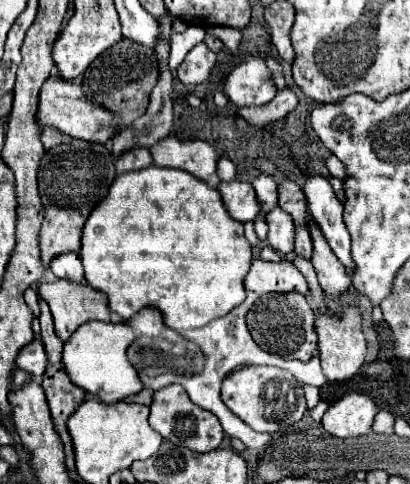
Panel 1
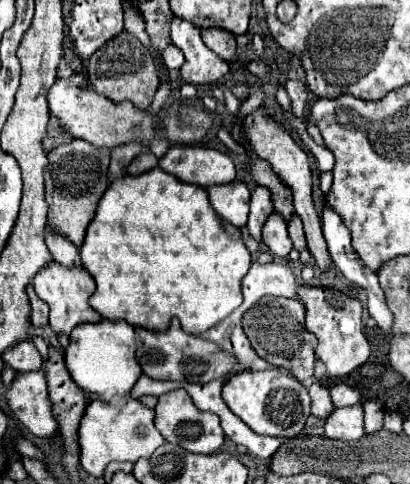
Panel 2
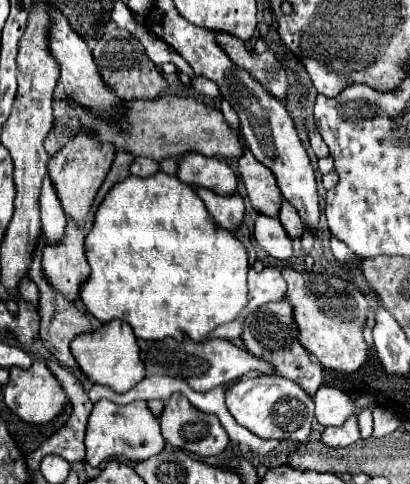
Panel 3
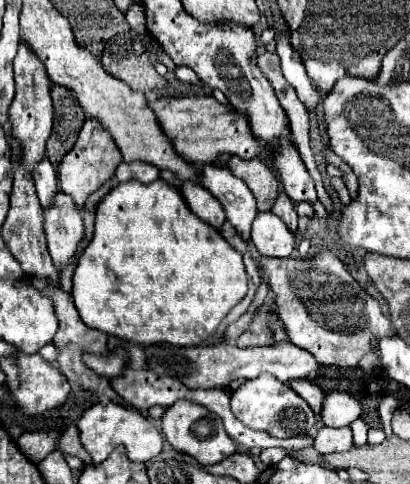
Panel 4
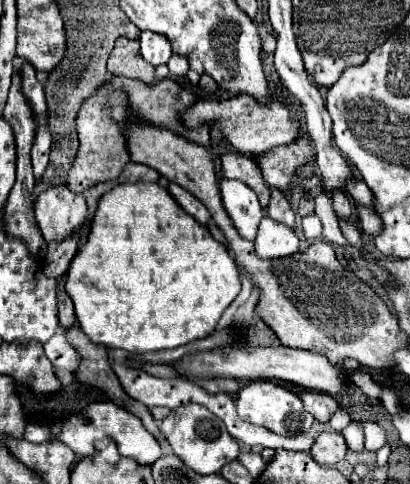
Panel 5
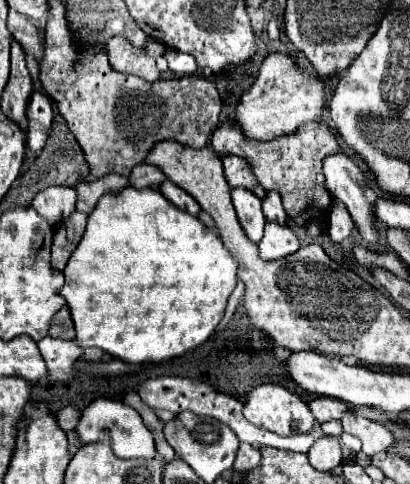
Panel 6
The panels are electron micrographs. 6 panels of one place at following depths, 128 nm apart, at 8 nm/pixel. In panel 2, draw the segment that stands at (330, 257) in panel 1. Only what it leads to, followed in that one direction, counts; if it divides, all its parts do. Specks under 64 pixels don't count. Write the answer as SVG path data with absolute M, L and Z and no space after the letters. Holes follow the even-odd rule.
M256 110L252 114L246 116L246 132L248 132L248 140L252 144L252 148L256 150L256 154L264 160L268 160L272 164L272 168L276 170L276 174L282 178L284 184L288 184L292 188L294 194L294 208L296 214L302 218L304 222L304 232L306 232L306 240L308 240L308 250L316 262L316 266L320 268L320 272L328 272L332 266L332 258L328 256L328 248L326 248L326 240L320 228L320 216L316 214L316 208L312 204L312 174L310 174L310 166L308 166L308 156L306 152L292 140L292 136L286 132L286 128L282 124L272 122L264 110Z

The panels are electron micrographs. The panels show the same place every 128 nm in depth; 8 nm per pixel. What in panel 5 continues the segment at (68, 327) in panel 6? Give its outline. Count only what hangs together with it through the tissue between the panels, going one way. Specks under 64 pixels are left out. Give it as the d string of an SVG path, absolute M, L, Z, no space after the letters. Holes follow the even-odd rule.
M62 274L62 276L58 278L58 282L60 282L60 290L58 290L60 324L62 324L64 328L68 328L68 326L72 326L72 324L76 322L76 318L74 318L74 306L72 306L72 300L70 300L70 296L68 296L68 294L66 294L66 290L64 290L64 284L66 284L66 274Z

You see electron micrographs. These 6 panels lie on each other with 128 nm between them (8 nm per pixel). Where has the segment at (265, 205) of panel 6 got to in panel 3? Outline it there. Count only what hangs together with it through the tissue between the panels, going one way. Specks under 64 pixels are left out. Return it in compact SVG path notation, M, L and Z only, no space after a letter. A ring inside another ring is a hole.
M286 200L282 202L282 208L280 208L280 216L278 218L280 218L280 222L286 228L286 232L288 232L290 238L302 238L304 224L302 224L296 208L290 202L286 202Z

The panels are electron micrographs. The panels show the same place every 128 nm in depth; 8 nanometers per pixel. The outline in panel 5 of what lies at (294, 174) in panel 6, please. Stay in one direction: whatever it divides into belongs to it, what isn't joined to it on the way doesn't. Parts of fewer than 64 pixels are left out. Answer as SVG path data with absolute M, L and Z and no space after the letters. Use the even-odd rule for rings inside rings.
M306 138L272 148L270 152L260 154L258 158L264 182L280 190L286 190L292 184L292 176L298 170L298 166L310 162L314 162L314 152L312 142L308 142Z

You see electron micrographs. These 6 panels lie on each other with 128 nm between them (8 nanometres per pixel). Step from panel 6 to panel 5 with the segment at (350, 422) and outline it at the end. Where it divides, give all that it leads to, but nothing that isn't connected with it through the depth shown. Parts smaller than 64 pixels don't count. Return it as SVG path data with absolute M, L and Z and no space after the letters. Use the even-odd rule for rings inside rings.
M364 422L364 436L366 436L366 448L376 452L378 448L382 448L386 444L386 434L384 428L374 424L374 422Z

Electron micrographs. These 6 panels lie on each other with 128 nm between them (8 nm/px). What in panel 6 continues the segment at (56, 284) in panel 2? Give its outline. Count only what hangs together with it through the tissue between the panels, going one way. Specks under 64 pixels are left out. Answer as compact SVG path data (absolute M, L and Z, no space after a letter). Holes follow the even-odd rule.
M52 186L36 194L32 200L32 208L48 222L60 224L68 220L76 212L78 194L74 188L68 186Z

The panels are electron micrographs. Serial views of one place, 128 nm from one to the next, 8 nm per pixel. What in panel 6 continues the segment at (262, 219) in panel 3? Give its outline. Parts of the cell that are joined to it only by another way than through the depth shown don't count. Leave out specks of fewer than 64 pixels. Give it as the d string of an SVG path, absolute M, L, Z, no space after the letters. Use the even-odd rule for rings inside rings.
M266 222L264 238L260 240L258 248L262 260L280 260L288 254L294 254L300 248L300 242L298 236L288 226Z

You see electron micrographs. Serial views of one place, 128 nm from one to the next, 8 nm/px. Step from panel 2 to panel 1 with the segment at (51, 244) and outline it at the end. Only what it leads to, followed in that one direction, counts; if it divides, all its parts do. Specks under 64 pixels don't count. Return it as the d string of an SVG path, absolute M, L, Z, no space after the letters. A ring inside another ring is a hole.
M66 252L66 254L58 256L58 258L54 258L50 270L60 280L68 280L68 282L74 282L74 284L86 282L82 262L80 262L80 256L76 252Z

